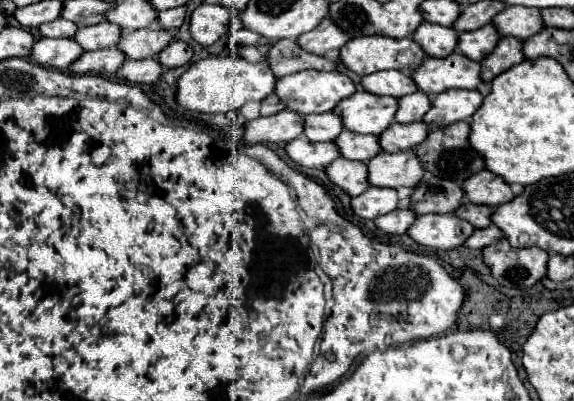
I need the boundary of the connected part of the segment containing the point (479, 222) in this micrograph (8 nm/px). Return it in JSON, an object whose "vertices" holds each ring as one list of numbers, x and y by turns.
{"vertices":[[466,202,464,206,460,206,460,210,456,212,460,218,468,220,472,226,476,228,486,228,492,224,492,208,484,206,484,204,474,204,474,202]]}

